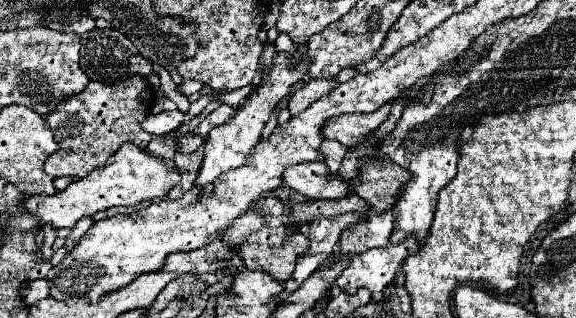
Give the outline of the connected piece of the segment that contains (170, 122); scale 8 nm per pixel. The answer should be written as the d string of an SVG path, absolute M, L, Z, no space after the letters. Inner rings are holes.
M174 110L174 112L160 112L160 114L148 114L140 126L142 130L154 134L154 136L162 136L170 130L174 130L180 122L182 122L184 114L180 110Z

